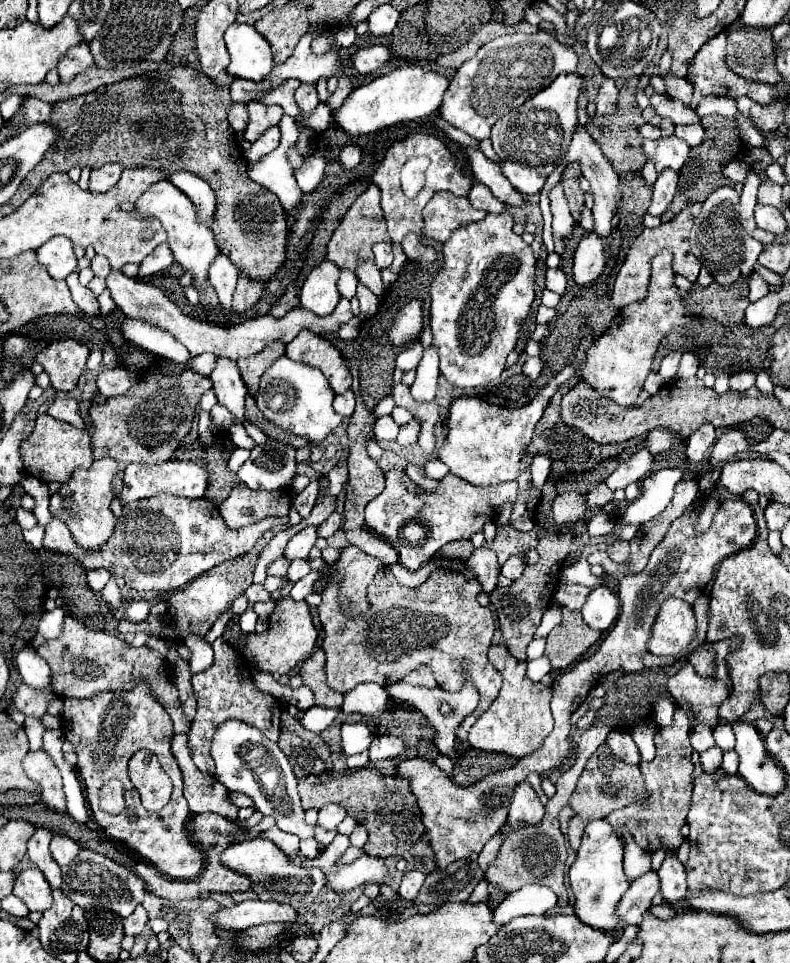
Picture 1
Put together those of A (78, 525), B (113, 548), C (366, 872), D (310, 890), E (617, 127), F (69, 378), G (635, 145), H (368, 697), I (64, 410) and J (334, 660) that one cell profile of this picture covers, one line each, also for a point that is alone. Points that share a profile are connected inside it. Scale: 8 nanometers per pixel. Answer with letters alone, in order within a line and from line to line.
A
B
C
D
E G
F
H
I
J

